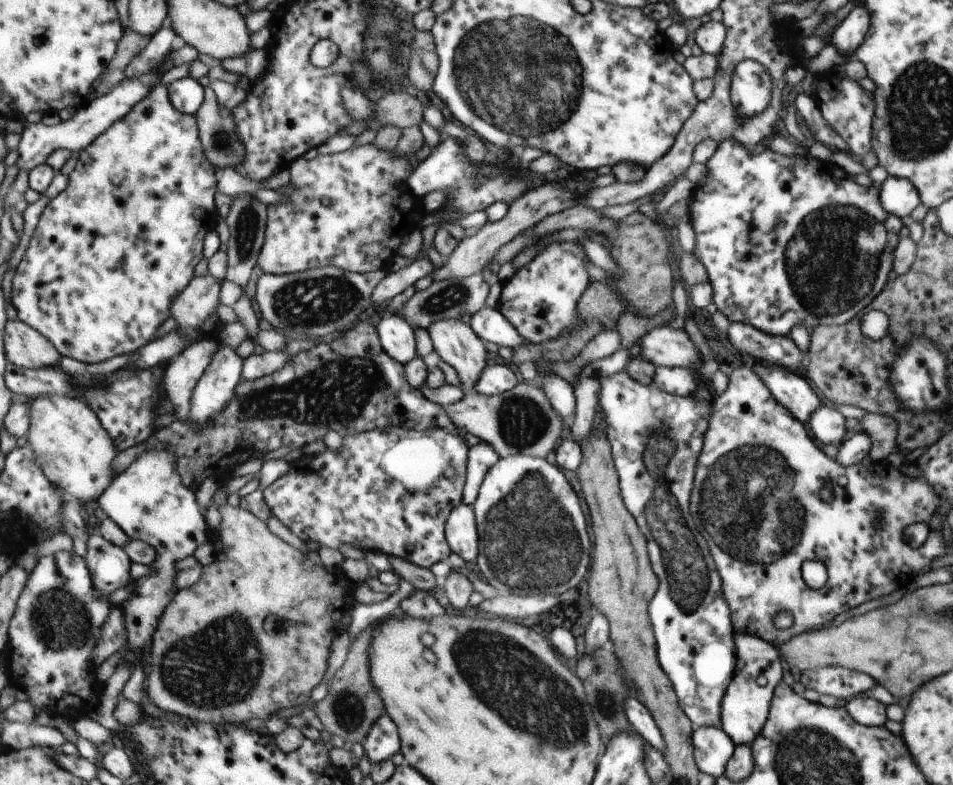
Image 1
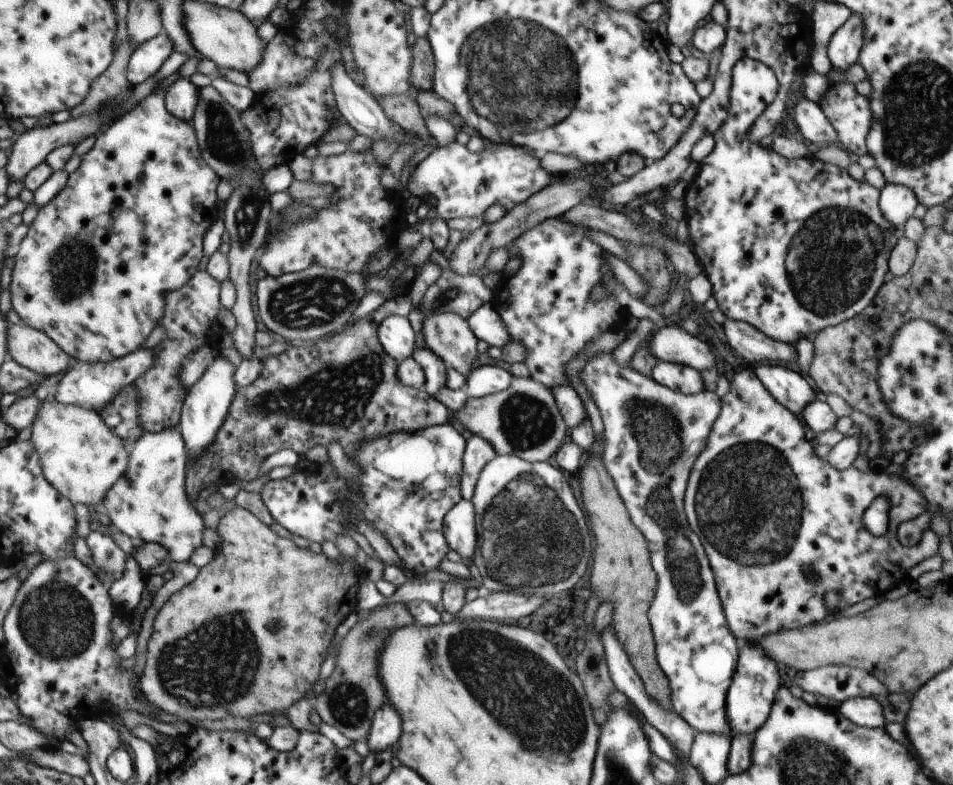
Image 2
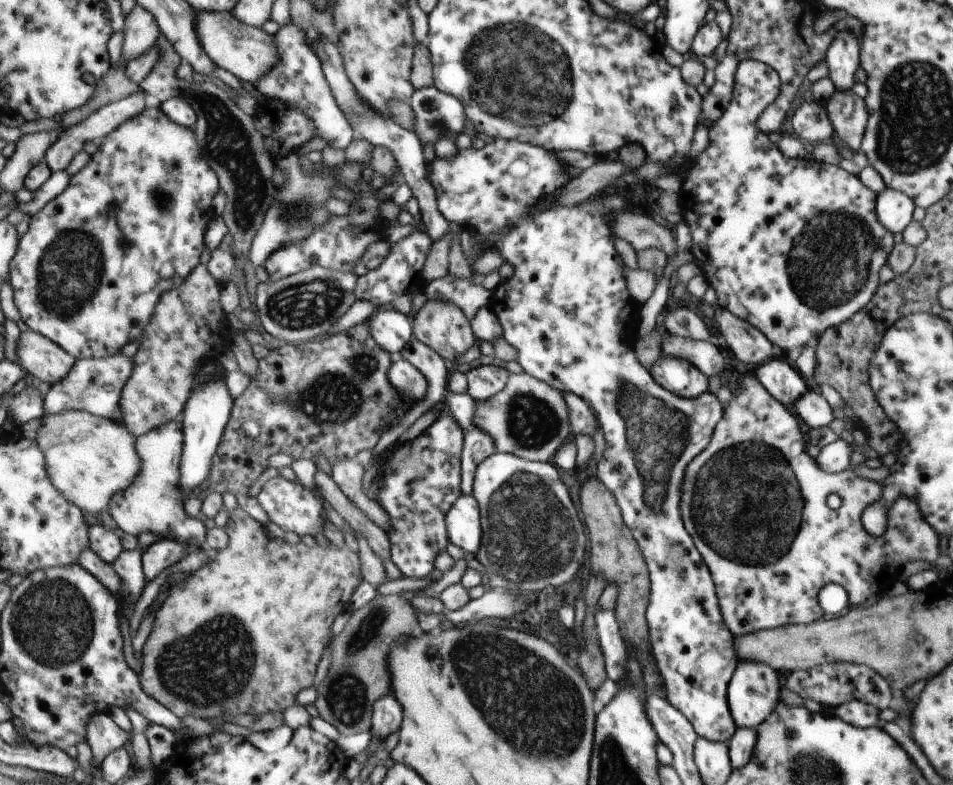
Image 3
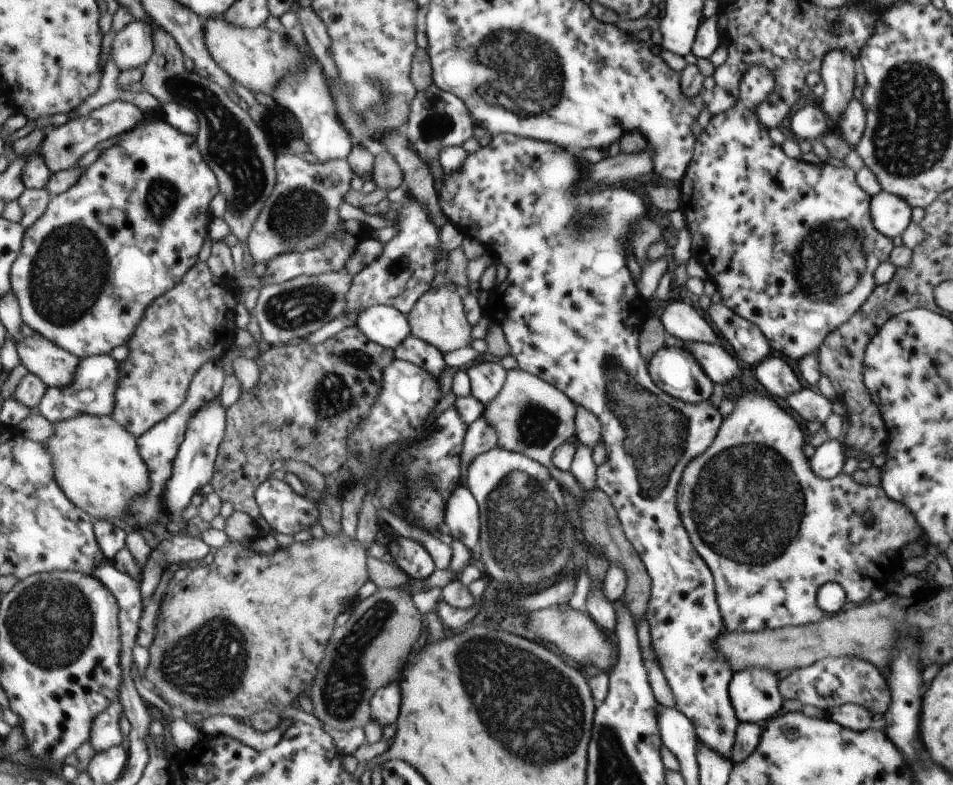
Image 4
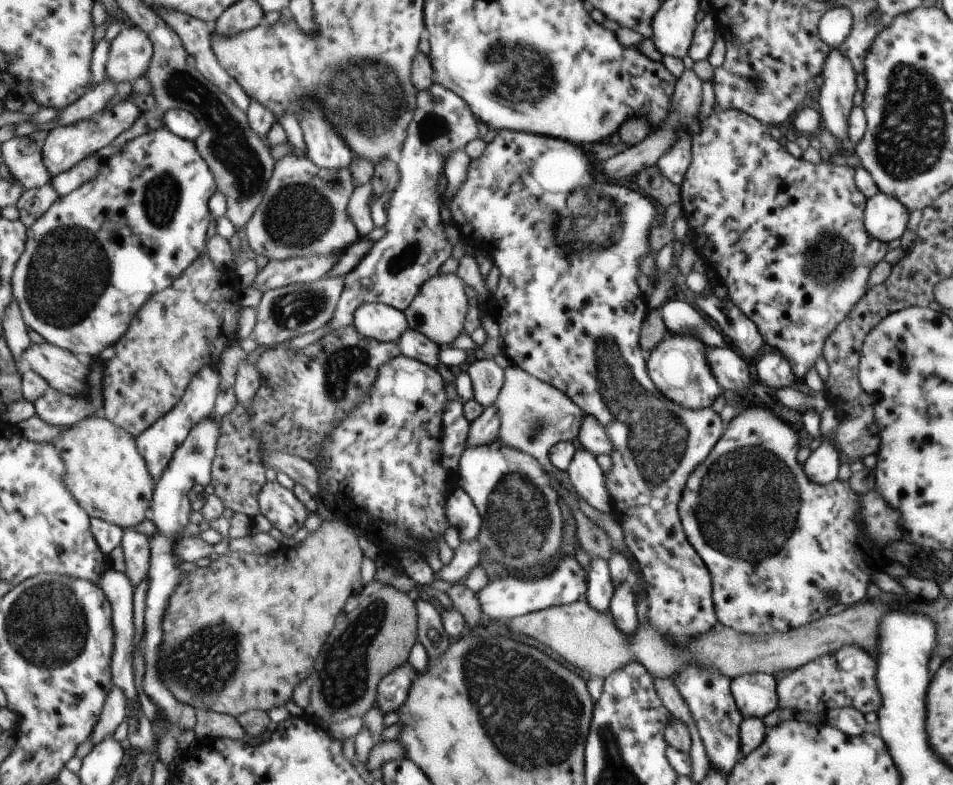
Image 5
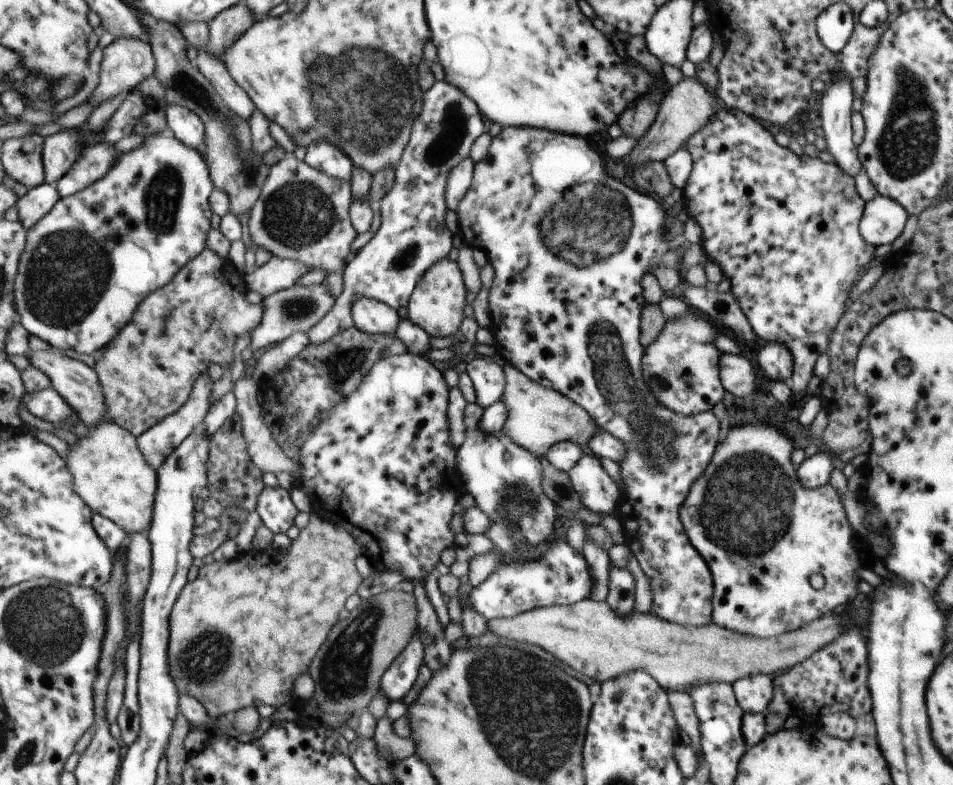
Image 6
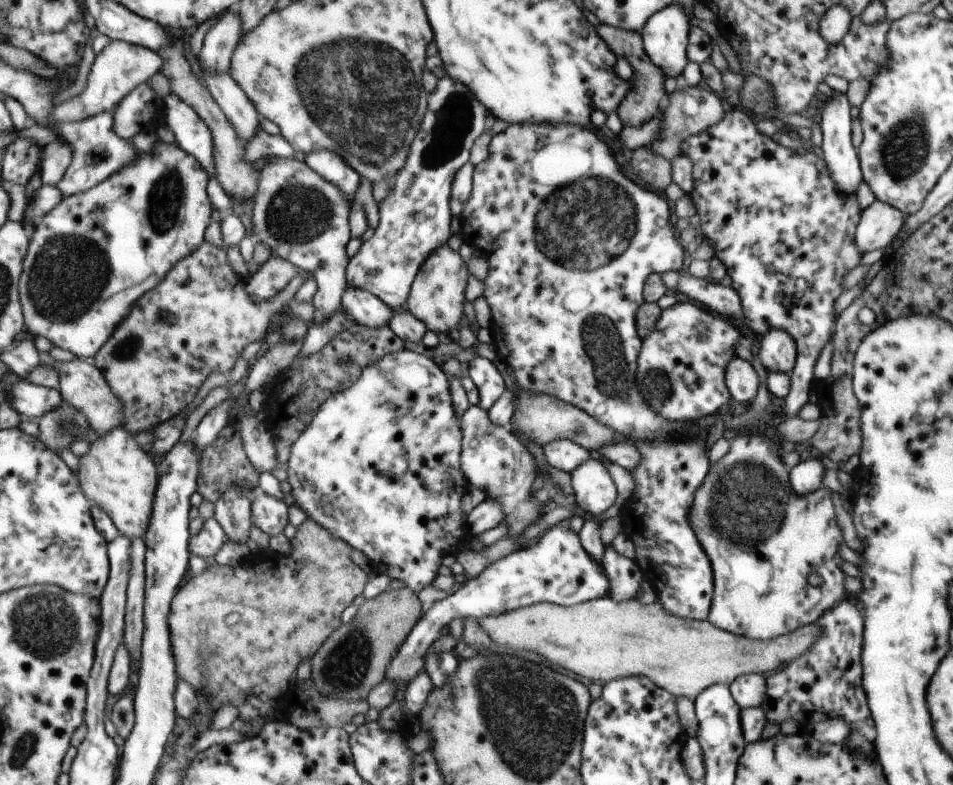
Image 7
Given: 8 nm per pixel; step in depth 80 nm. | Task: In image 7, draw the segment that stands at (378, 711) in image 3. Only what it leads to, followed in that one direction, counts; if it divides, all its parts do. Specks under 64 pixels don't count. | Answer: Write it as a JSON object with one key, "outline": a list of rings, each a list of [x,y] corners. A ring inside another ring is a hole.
{"outline":[[[553,525],[544,534],[541,534],[533,544],[529,544],[527,548],[520,548],[499,560],[492,561],[474,579],[467,579],[466,582],[461,584],[457,591],[443,598],[443,600],[435,601],[425,607],[425,615],[420,616],[419,622],[415,624],[411,633],[400,644],[399,650],[395,652],[395,656],[388,664],[385,679],[391,680],[393,684],[398,685],[397,689],[405,687],[407,682],[418,674],[417,671],[424,668],[424,655],[430,648],[431,643],[440,636],[441,628],[455,617],[461,617],[463,620],[467,617],[480,619],[493,615],[502,615],[507,611],[535,603],[555,603],[556,605],[568,607],[607,596],[608,592],[608,577],[605,576],[603,567],[585,552],[579,536],[571,532],[569,527],[559,528],[559,526]]]}

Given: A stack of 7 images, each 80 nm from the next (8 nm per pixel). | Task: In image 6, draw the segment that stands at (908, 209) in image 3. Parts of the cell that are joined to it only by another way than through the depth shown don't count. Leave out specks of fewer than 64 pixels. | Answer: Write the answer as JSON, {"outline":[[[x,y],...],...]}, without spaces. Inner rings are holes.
{"outline":[[[876,194],[864,203],[859,222],[862,239],[874,247],[892,243],[901,234],[907,217],[897,202]]]}

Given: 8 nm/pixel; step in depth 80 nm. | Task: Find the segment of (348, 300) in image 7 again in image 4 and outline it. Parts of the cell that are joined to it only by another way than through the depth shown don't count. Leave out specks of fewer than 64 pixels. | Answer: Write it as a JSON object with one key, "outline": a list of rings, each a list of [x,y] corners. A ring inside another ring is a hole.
{"outline":[[[384,305],[361,310],[355,326],[369,341],[391,350],[411,334],[411,324],[407,317],[395,308]]]}

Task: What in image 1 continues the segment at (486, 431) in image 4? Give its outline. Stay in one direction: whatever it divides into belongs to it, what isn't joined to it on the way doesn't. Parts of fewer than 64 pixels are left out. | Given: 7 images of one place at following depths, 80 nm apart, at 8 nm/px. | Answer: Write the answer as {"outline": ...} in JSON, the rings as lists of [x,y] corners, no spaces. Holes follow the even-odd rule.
{"outline":[[[478,442],[475,446],[468,448],[467,474],[464,476],[463,486],[465,505],[471,505],[475,500],[483,477],[498,457],[498,454],[487,443]]]}

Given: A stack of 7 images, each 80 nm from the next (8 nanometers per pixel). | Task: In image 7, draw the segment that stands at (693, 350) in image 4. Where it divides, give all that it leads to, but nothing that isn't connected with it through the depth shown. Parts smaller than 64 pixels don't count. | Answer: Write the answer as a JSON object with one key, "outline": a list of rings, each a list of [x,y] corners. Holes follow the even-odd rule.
{"outline":[[[733,355],[725,370],[726,388],[737,402],[747,402],[755,398],[760,378],[749,361]]]}

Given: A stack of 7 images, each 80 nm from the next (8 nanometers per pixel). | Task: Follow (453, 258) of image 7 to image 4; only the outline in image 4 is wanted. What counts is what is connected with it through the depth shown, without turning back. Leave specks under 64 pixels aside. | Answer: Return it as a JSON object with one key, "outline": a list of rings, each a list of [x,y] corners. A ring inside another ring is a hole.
{"outline":[[[446,284],[439,289],[429,288],[414,304],[412,311],[406,317],[411,324],[411,335],[423,343],[433,346],[442,356],[446,353],[467,347],[471,342],[467,314],[463,314],[463,304],[453,284]]]}

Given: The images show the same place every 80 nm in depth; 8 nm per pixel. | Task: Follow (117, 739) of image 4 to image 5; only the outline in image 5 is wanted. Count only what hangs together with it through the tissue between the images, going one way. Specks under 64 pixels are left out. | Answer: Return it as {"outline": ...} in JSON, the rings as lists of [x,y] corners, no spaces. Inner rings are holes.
{"outline":[[[117,686],[108,694],[108,702],[105,703],[104,712],[99,723],[93,731],[90,740],[94,745],[101,744],[104,740],[113,738],[117,728],[128,718],[128,700],[126,694]]]}

